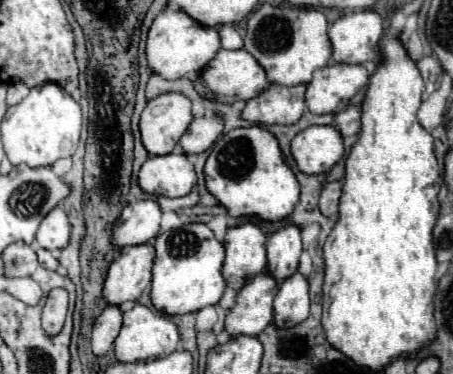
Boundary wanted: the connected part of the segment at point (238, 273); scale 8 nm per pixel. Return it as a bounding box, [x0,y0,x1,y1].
[221,224,267,290]

